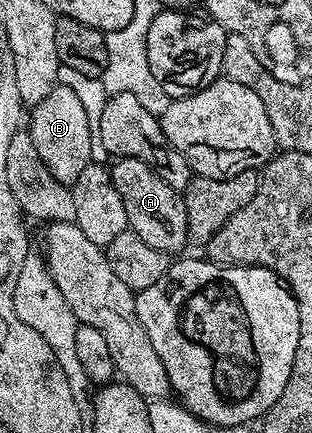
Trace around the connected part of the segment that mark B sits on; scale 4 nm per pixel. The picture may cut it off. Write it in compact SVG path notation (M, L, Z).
M59 84L52 87L51 92L36 106L31 107L32 119L27 119L26 129L34 140L34 148L38 148L38 156L54 172L54 180L58 180L63 186L71 187L78 180L82 168L93 161L90 152L92 135L94 131L90 128L90 120L86 120L86 111L82 108L78 96L70 92L70 88Z

